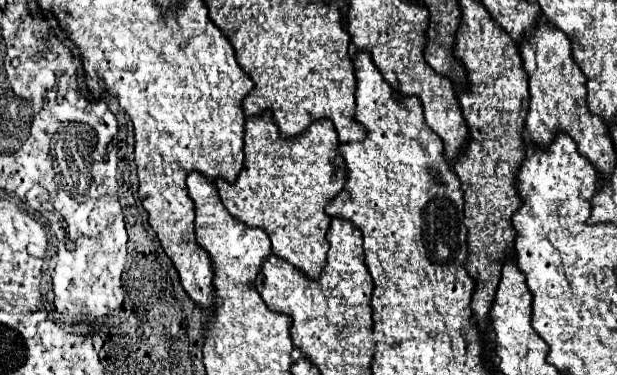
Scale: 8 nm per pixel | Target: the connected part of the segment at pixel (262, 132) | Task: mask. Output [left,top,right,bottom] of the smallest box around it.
[216,115,348,279]

